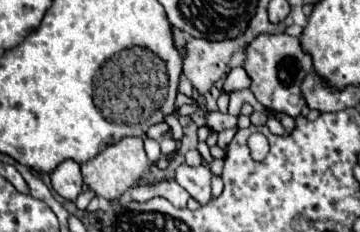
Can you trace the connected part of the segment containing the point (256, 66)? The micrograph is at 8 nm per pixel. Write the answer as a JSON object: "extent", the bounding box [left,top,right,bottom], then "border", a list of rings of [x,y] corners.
{"extent":[243,34,313,118],"border":[[[259,34],[253,42],[245,46],[245,56],[247,58],[243,70],[251,78],[249,90],[255,94],[255,98],[275,112],[297,118],[301,114],[301,108],[305,106],[299,86],[303,78],[313,70],[311,58],[307,58],[307,54],[303,54],[299,46],[299,38],[287,34]]]}

